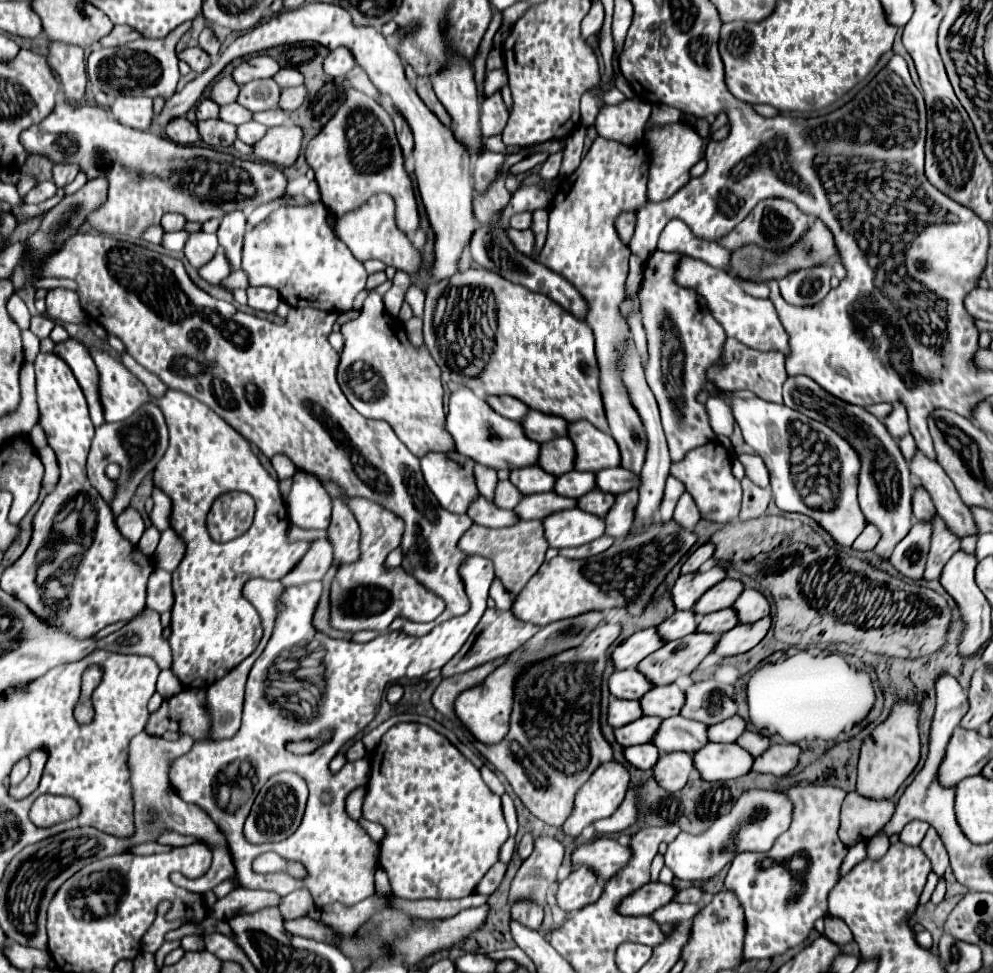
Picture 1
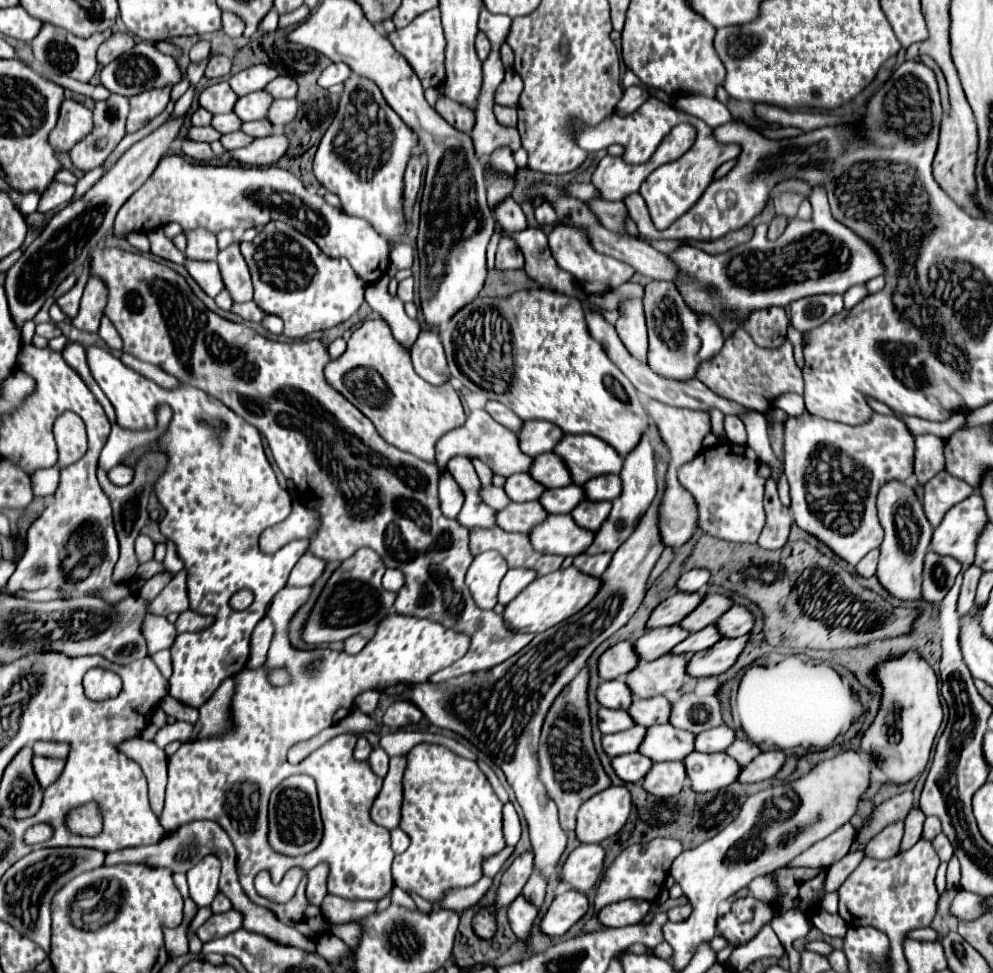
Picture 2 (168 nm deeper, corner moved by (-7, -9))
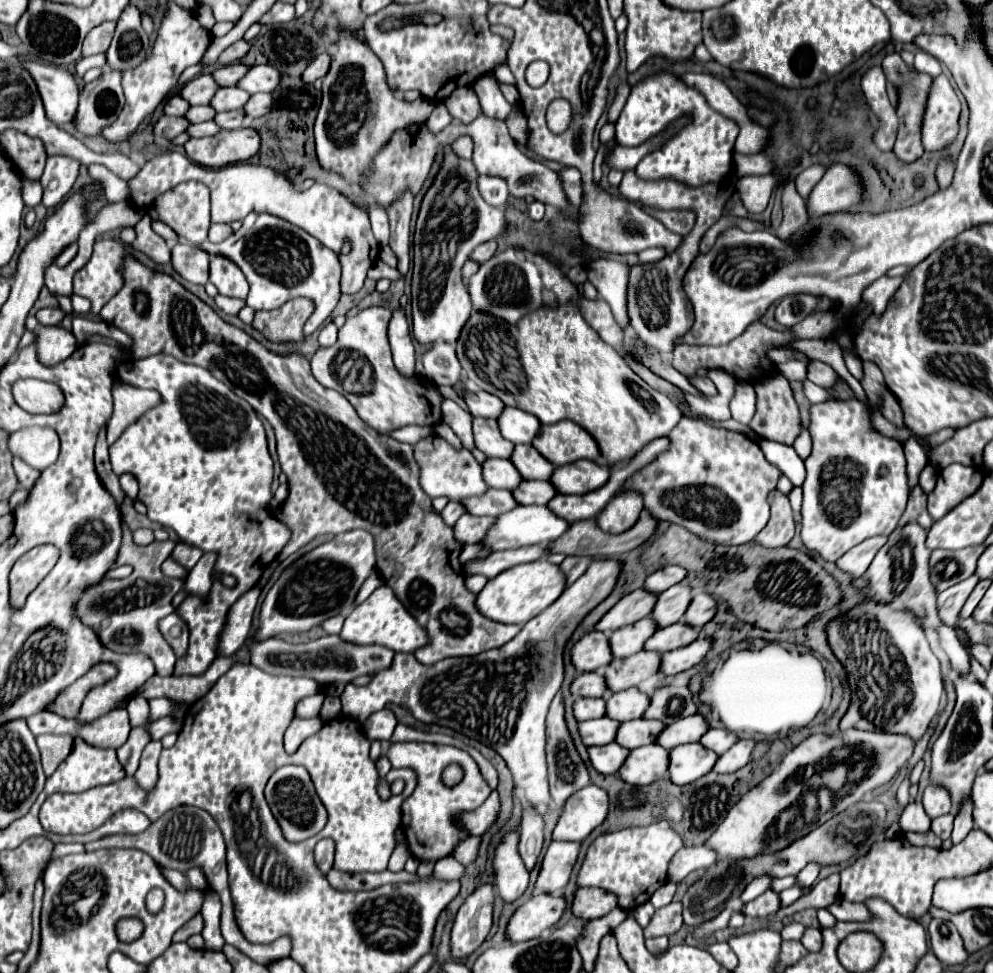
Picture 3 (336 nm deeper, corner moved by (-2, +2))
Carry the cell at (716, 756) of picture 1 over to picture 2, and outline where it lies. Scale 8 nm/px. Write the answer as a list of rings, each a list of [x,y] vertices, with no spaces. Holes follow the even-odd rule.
[[[693,753],[685,759],[685,767],[691,779],[691,787],[697,793],[725,789],[733,785],[741,773],[741,765],[727,753]]]

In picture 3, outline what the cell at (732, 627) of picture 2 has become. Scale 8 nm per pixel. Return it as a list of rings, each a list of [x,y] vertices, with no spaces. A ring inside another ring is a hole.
[[[694,592],[692,600],[684,612],[684,622],[696,630],[700,630],[706,622],[716,614],[716,600],[706,592]]]

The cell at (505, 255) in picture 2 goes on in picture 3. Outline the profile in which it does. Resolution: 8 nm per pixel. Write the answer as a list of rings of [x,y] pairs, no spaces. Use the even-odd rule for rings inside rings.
[[[496,240],[486,242],[486,244],[480,244],[480,246],[470,254],[470,260],[474,260],[474,262],[486,262],[486,260],[496,252],[496,248],[498,248]]]

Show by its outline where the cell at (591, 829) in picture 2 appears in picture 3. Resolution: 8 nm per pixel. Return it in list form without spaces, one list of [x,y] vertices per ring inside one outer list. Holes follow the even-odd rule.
[[[594,784],[574,792],[558,818],[552,840],[572,840],[582,842],[598,824],[604,822],[608,814],[608,794]]]

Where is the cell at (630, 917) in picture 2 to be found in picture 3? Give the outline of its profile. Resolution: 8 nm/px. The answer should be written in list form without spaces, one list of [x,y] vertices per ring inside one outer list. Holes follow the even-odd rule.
[[[576,888],[572,914],[582,920],[594,920],[608,914],[616,906],[616,896],[612,896],[612,892],[604,892],[602,888]]]

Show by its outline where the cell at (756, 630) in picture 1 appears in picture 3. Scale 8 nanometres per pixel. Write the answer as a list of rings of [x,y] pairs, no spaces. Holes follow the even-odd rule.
[[[700,636],[696,642],[684,646],[684,648],[678,648],[678,650],[672,650],[672,652],[664,652],[662,654],[662,662],[660,662],[660,674],[662,676],[672,676],[672,674],[690,670],[692,666],[696,666],[706,656],[710,646],[712,646],[710,638]]]

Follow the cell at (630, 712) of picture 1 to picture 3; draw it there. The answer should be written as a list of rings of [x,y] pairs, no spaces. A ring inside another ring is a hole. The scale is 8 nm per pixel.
[[[576,698],[572,710],[574,718],[578,722],[590,720],[590,718],[602,718],[604,716],[604,698]]]

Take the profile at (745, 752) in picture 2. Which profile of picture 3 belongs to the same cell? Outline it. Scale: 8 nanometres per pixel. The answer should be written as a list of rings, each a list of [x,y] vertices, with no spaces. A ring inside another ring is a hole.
[[[712,728],[700,738],[700,744],[708,750],[714,750],[716,754],[724,754],[736,740],[738,740],[738,736],[734,732],[728,732],[722,728]]]

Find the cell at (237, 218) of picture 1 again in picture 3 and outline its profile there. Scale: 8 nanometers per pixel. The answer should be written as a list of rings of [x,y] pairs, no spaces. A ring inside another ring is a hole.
[[[210,256],[210,282],[218,288],[222,296],[242,298],[248,296],[248,282],[240,268],[236,268],[230,260],[222,256]]]

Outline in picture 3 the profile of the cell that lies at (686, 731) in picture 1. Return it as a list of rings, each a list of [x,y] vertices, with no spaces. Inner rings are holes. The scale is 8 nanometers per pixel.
[[[630,720],[620,724],[618,732],[616,732],[616,744],[632,750],[644,744],[652,744],[656,740],[656,732],[662,732],[664,724],[660,724],[658,720]]]

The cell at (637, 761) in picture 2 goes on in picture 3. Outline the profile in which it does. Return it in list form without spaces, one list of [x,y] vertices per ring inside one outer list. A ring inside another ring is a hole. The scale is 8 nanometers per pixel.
[[[610,742],[604,746],[588,748],[588,756],[590,756],[590,764],[592,764],[592,768],[596,768],[596,772],[616,774],[620,764],[624,764],[624,756],[628,756],[628,750],[620,748],[620,744],[616,744],[616,742]]]

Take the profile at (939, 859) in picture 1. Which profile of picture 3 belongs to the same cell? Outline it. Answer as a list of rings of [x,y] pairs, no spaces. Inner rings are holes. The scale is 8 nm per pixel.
[[[948,812],[948,814],[944,814],[944,816],[934,818],[934,820],[932,820],[932,824],[930,824],[930,830],[932,830],[936,836],[940,836],[942,840],[946,840],[946,838],[950,838],[952,822],[954,822],[954,814],[952,814],[952,812]]]

